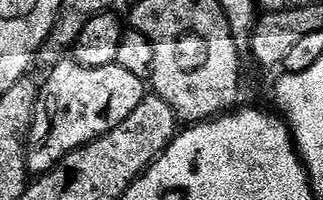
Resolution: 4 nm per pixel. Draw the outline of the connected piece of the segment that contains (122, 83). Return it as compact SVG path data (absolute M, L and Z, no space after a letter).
M62 59L51 66L44 85L39 86L36 116L28 138L28 171L32 175L49 173L66 155L114 131L146 95L145 78L115 63L102 67L82 67L75 59Z

